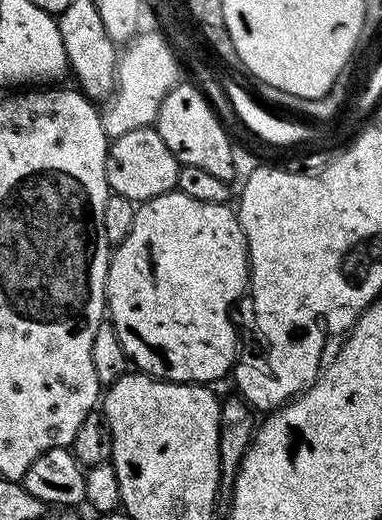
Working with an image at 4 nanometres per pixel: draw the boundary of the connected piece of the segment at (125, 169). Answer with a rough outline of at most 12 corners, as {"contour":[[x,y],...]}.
{"contour":[[154,126],[113,137],[111,193],[135,202],[175,191],[178,159]]}

